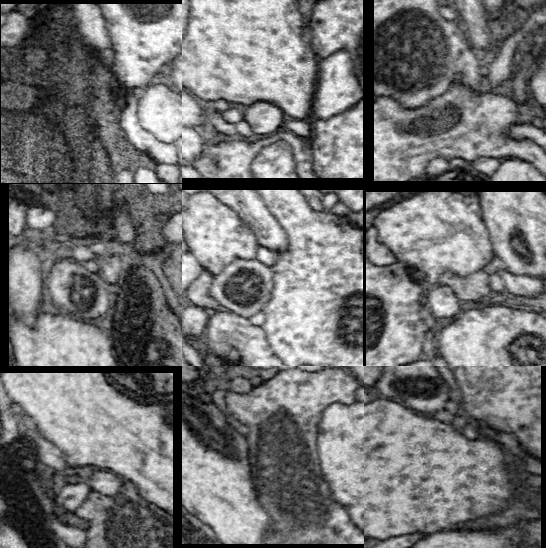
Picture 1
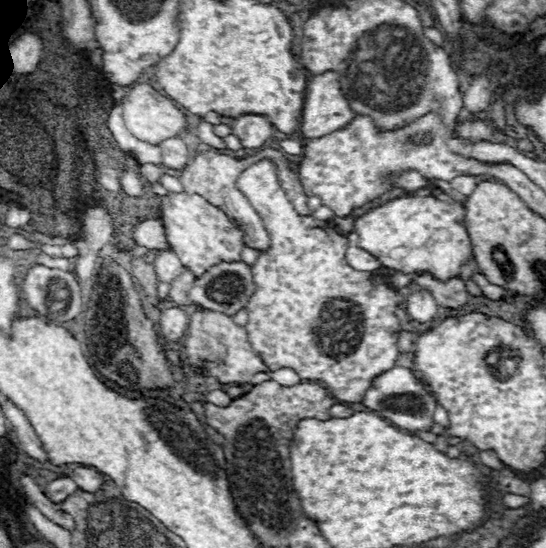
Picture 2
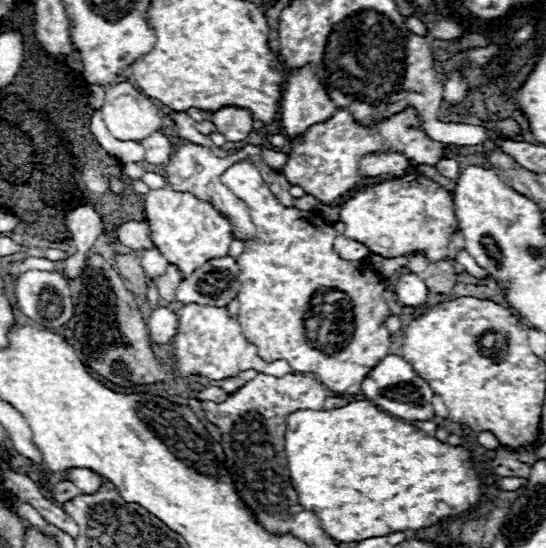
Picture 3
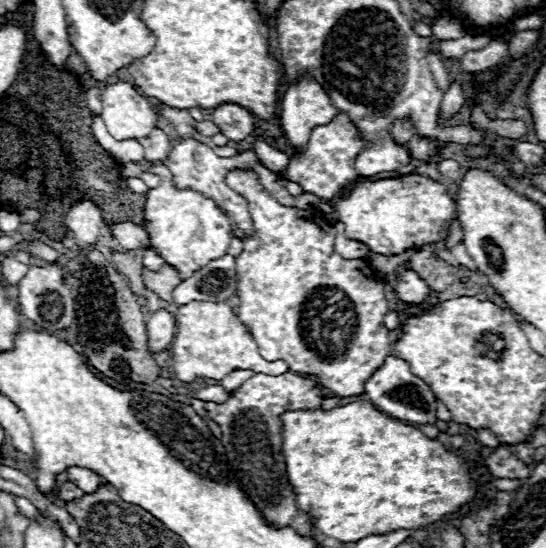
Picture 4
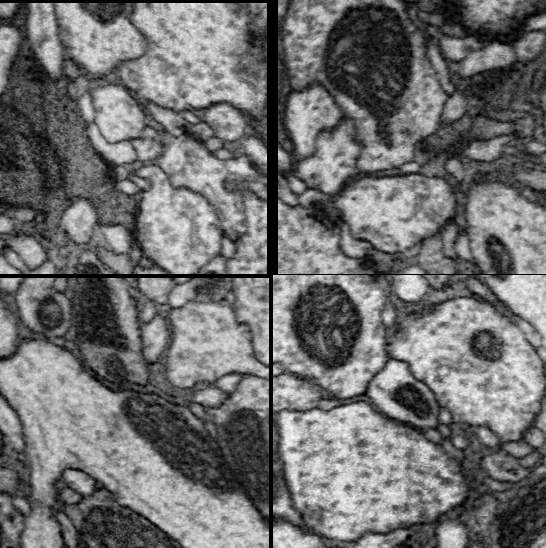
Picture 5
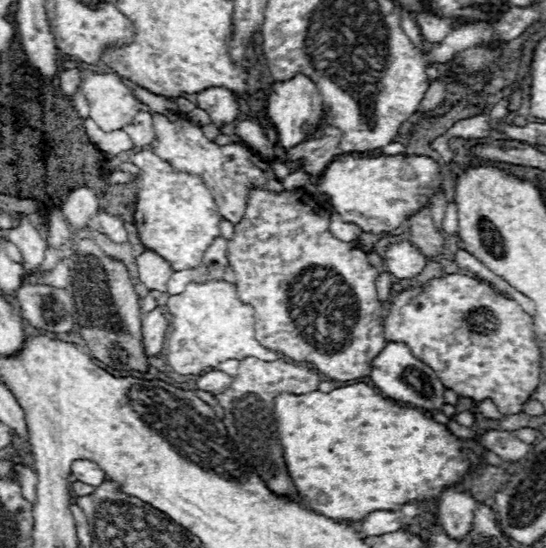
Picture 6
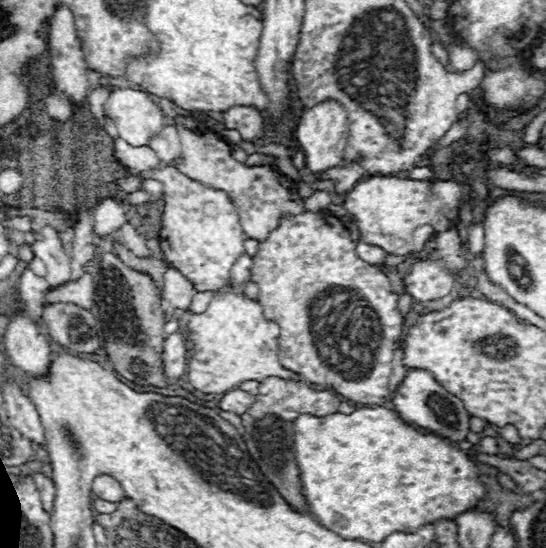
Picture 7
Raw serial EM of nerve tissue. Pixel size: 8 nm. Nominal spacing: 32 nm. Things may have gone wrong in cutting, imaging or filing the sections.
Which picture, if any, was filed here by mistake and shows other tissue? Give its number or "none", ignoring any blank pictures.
none

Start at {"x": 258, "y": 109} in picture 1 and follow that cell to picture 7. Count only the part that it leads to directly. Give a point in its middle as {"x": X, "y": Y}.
{"x": 247, "y": 119}

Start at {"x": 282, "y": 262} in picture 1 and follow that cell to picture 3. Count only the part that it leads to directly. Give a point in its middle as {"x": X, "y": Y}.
{"x": 341, "y": 337}

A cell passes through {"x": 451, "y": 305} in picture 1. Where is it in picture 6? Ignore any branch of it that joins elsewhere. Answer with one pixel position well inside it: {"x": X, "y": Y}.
{"x": 402, "y": 259}

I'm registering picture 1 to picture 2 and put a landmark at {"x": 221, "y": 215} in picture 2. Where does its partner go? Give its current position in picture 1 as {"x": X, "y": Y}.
{"x": 236, "y": 214}

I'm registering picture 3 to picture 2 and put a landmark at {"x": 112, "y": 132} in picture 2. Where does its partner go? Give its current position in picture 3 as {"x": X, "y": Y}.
{"x": 94, "y": 133}

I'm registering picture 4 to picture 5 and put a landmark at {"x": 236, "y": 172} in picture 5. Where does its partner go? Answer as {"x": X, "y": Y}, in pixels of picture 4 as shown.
{"x": 243, "y": 169}

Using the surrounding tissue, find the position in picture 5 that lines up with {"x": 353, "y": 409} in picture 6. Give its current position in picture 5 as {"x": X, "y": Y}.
{"x": 351, "y": 428}

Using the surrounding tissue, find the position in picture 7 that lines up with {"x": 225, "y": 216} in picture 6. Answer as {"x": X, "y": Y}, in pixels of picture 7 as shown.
{"x": 251, "y": 236}

